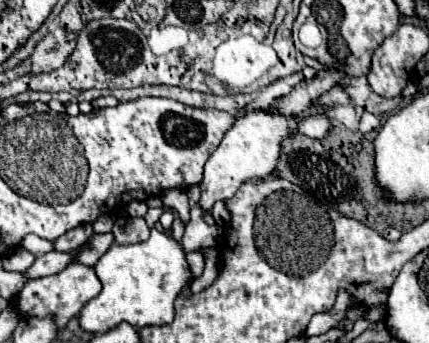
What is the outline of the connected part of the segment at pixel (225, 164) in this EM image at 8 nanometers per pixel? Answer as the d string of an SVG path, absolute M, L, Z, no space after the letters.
M248 110L242 118L236 120L236 126L232 126L224 134L218 150L206 162L206 168L204 168L206 180L202 178L202 184L200 184L202 196L196 204L200 204L200 208L204 208L204 210L210 210L214 206L214 202L228 200L230 196L234 196L236 190L240 188L240 184L244 184L246 180L266 178L268 174L272 174L276 168L278 156L280 156L280 142L284 140L284 136L294 134L298 130L310 138L320 140L322 136L326 136L328 128L330 128L330 122L324 116L324 112L316 112L306 118L300 118L300 116L286 118L286 116L278 116L278 114L266 114L262 110Z

